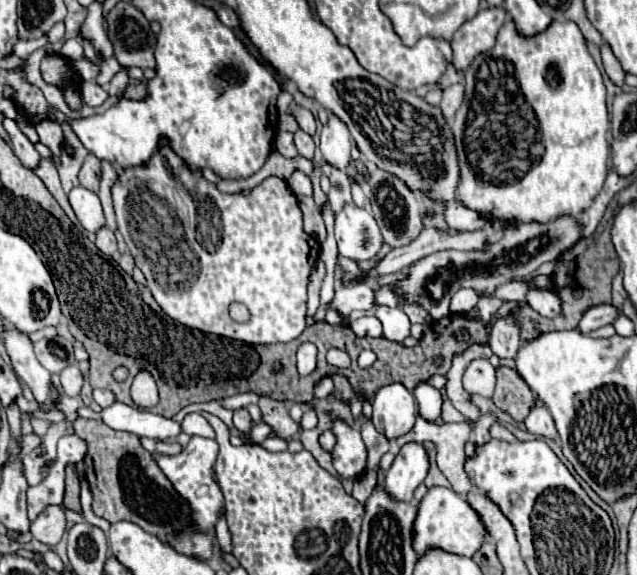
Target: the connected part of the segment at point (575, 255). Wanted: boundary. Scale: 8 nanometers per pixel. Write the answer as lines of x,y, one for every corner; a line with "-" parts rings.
596,228
596,232
588,238
582,238
576,246
566,250
558,260
556,260
556,270
554,270
554,290
562,292
562,316
544,320
540,314
536,314
532,308
524,306
520,308
520,336
522,340
532,340
540,332
552,332
552,330
572,330
578,326
582,314
586,308
596,306
596,304
610,304
610,286
612,278
620,270
620,262
616,256
616,250
612,246
610,238
610,228

